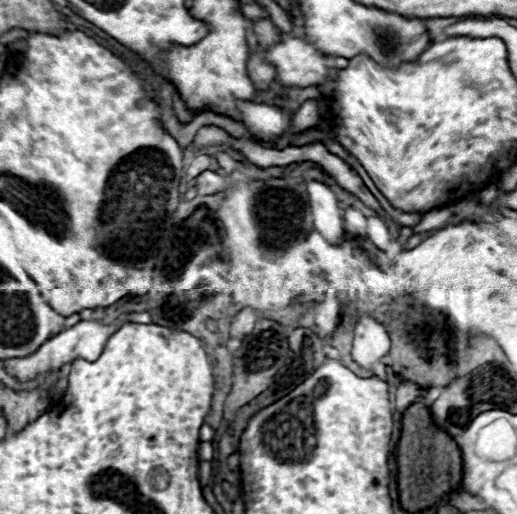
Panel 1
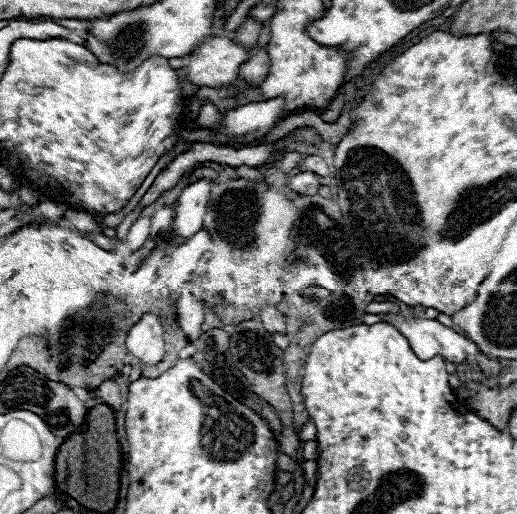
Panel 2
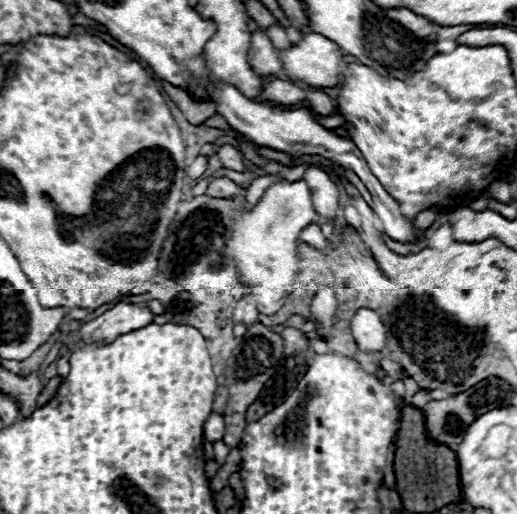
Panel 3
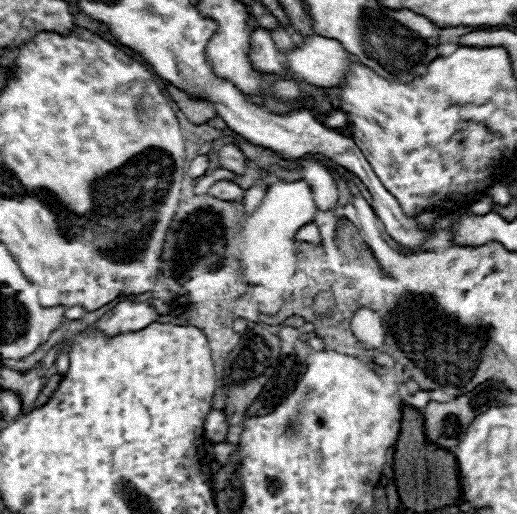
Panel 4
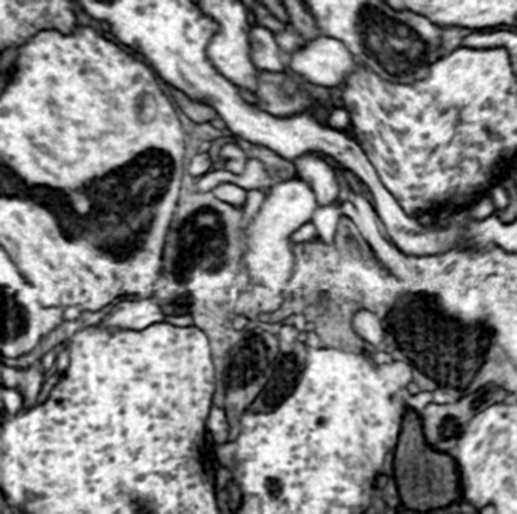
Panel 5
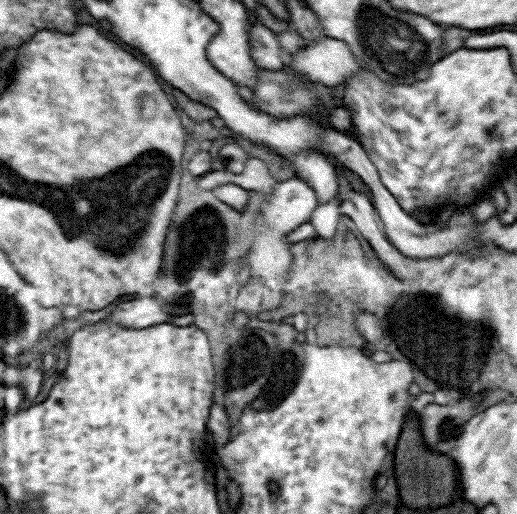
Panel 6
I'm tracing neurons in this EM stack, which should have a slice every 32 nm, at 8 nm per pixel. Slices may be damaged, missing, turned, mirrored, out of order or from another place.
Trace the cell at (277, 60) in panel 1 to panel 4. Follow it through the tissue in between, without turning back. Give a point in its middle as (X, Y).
(321, 61)

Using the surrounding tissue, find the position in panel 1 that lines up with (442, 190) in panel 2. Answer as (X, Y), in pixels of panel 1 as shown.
(74, 190)

